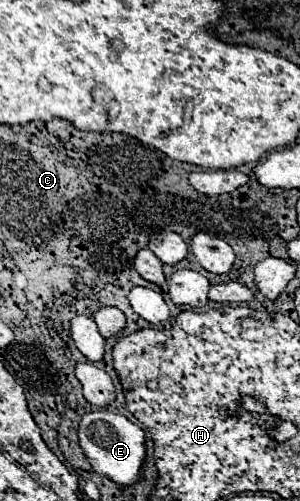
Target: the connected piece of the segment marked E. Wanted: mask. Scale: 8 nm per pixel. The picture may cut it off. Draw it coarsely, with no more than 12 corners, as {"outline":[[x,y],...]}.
{"outline":[[85,413],[79,445],[99,475],[139,481],[145,433],[125,415]]}

